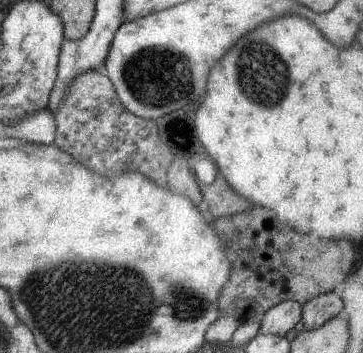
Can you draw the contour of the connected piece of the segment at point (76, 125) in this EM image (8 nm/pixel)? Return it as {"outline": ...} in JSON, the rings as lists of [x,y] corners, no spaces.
{"outline":[[[88,70],[74,78],[54,115],[56,129],[52,145],[70,154],[95,174],[114,177],[121,172],[142,174],[164,188],[170,151],[158,143],[154,120],[145,120],[126,111],[116,95],[113,83],[102,70]]]}

